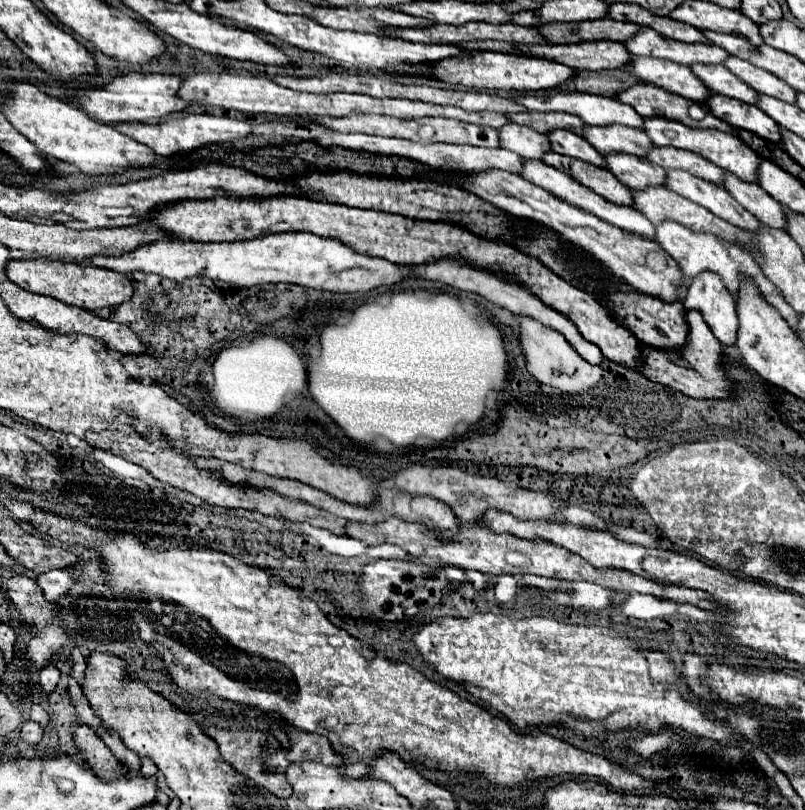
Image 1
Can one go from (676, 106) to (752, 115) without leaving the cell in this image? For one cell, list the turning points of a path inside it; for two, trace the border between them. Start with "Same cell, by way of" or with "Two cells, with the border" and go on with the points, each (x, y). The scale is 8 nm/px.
Two cells, with the border (704, 106), (708, 107), (716, 118), (727, 122), (735, 129)

